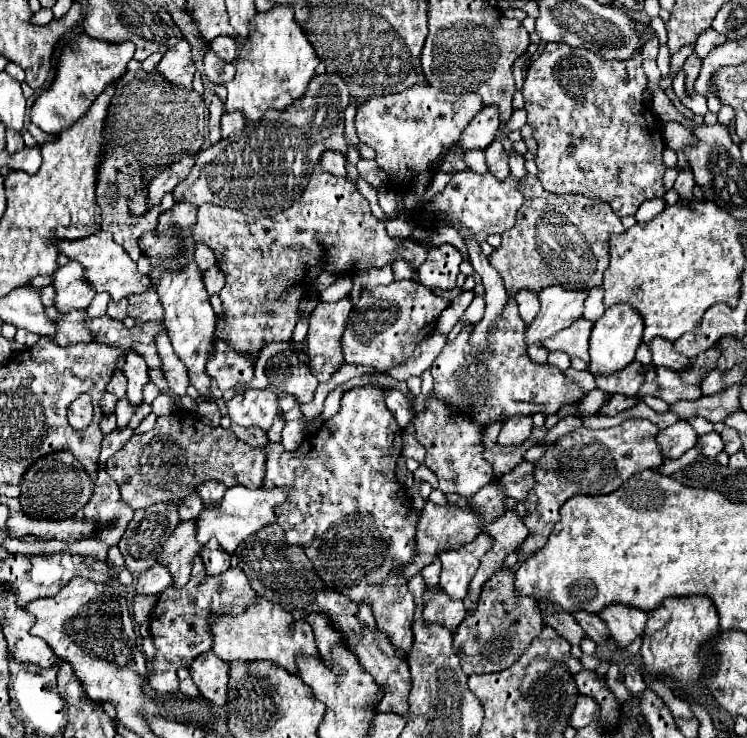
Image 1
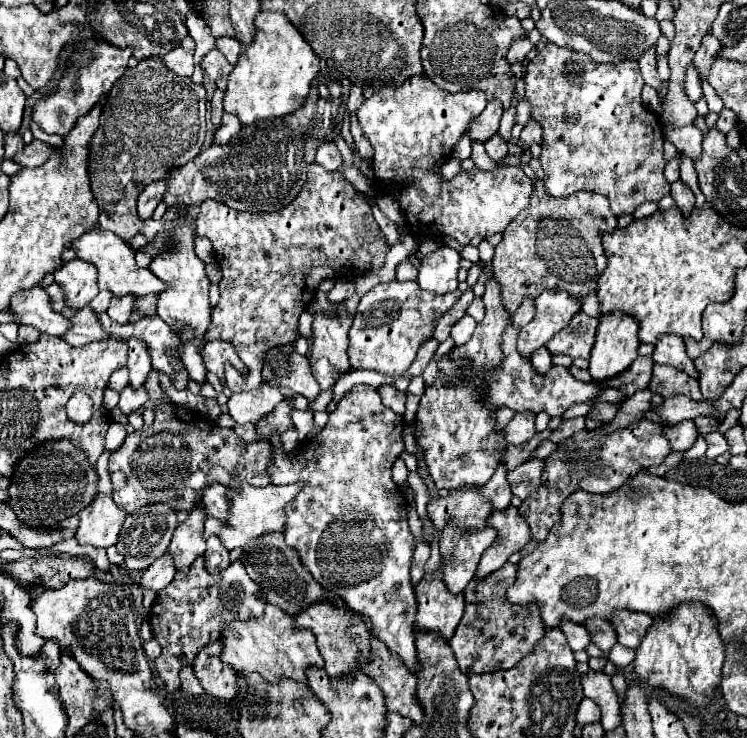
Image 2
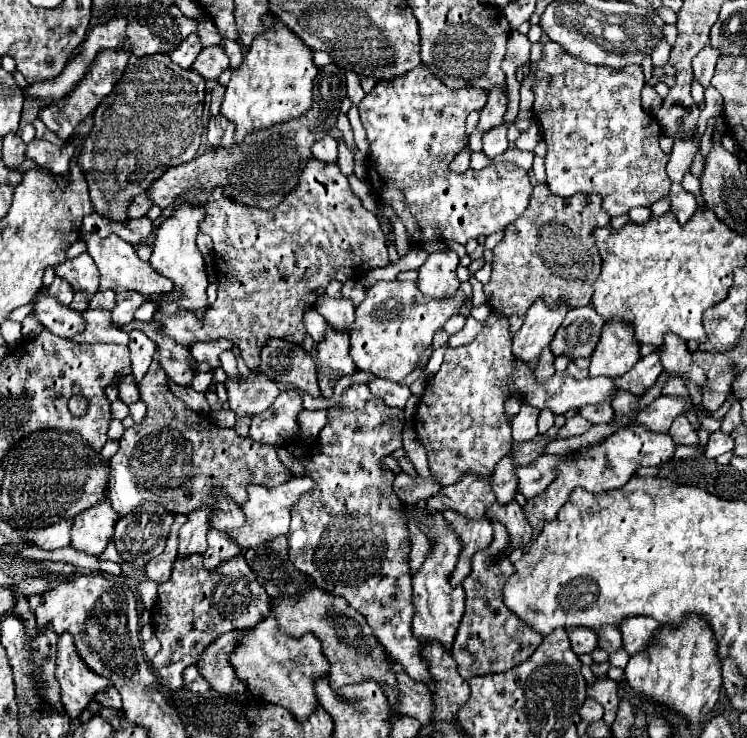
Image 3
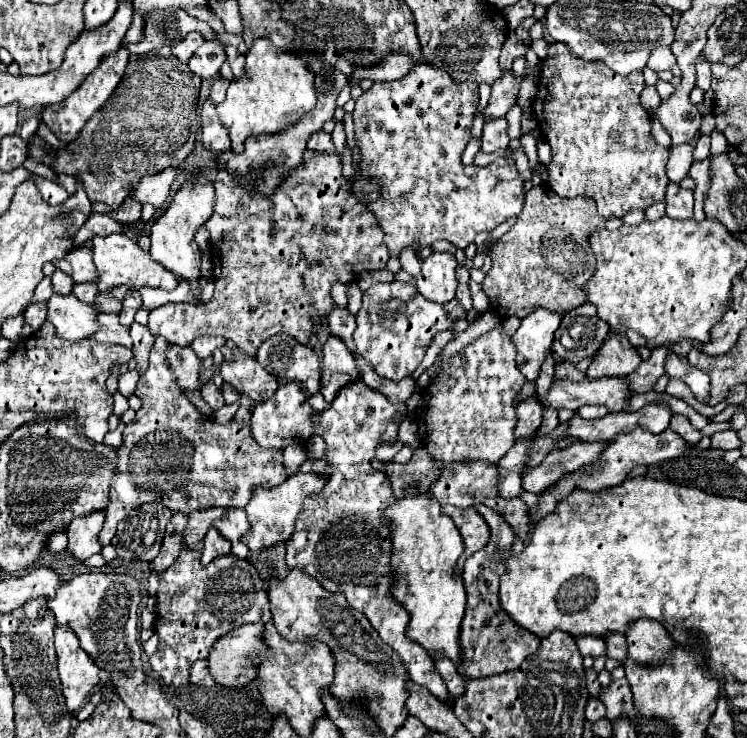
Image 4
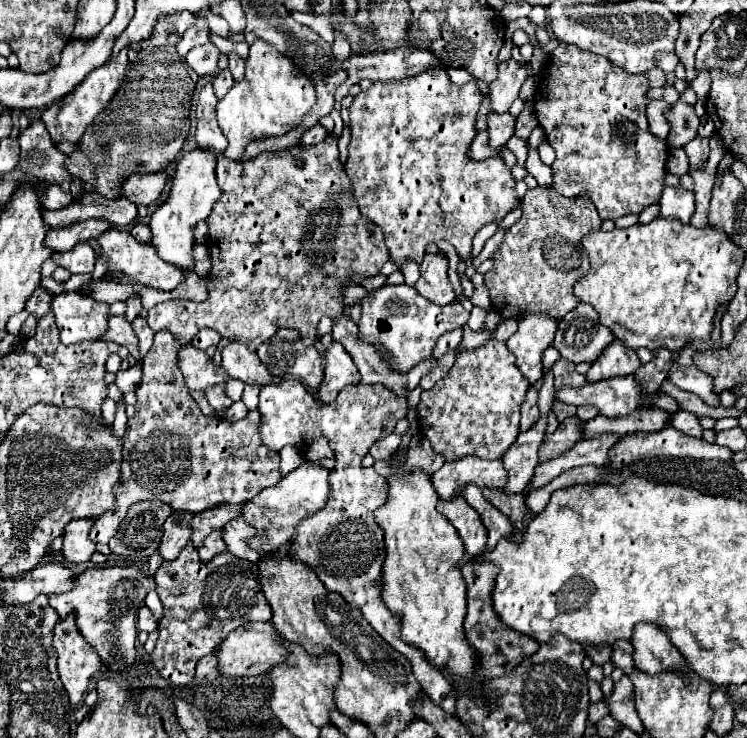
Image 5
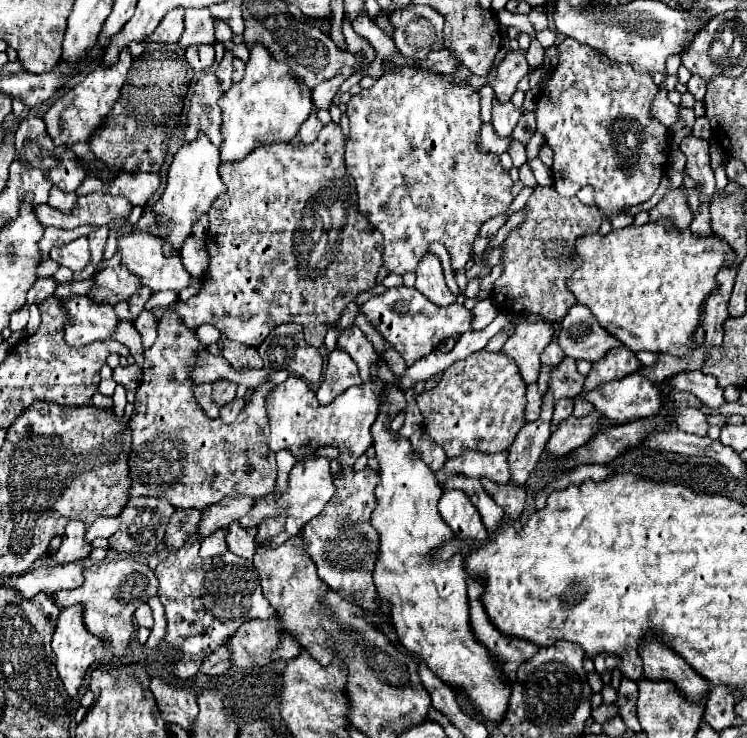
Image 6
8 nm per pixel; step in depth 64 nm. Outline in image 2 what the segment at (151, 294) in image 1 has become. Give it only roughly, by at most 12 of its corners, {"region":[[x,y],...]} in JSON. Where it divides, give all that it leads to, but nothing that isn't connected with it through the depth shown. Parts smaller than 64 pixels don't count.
{"region":[[142,296],[136,310],[144,316],[156,314],[156,296]]}

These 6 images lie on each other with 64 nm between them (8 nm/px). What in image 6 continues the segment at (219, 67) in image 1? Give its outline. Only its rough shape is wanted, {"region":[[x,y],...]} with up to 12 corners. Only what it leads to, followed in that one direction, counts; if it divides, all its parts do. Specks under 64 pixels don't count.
{"region":[[206,44],[186,48],[186,60],[196,72],[214,62],[214,48]]}

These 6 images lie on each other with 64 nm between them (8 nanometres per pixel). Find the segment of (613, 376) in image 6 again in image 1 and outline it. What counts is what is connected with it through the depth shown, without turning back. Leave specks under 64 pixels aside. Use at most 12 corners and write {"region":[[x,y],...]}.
{"region":[[630,306],[608,308],[594,322],[590,364],[608,376],[642,344],[642,318]]}

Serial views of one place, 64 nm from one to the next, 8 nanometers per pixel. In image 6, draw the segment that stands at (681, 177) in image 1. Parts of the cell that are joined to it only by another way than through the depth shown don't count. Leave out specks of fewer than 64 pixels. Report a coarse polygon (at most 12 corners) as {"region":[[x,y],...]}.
{"region":[[670,190],[652,210],[650,220],[670,218],[676,230],[692,222],[686,198]]}

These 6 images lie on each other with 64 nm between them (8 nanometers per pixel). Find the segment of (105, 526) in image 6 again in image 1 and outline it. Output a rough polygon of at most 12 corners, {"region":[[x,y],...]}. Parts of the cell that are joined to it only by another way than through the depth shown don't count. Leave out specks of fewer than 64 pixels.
{"region":[[188,412],[106,462],[130,508],[260,488],[264,448]]}

